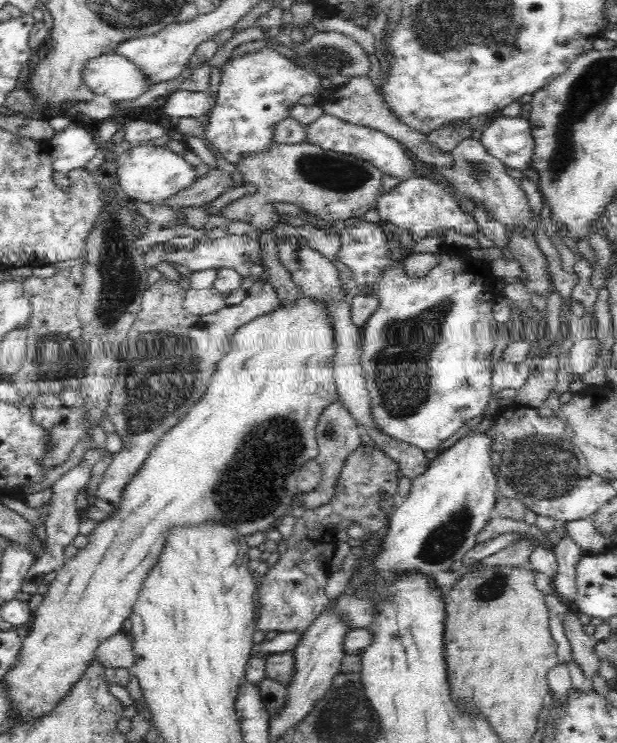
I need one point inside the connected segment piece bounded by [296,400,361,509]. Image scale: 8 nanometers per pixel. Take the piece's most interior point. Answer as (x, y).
(337, 433)

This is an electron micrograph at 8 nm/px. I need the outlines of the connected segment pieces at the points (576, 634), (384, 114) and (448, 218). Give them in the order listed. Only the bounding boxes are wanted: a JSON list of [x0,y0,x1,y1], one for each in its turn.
[[564,608,601,680],[322,77,452,166],[377,177,480,242]]

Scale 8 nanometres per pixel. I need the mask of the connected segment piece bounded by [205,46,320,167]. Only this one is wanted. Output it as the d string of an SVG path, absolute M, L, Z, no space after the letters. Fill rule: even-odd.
M273 46L230 57L221 66L219 78L216 104L205 126L205 139L210 140L226 162L235 167L276 143L274 126L290 118L292 108L300 98L315 92L320 80L306 65L289 61Z

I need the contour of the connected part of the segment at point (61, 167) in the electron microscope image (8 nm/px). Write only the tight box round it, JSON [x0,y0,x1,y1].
[48,124,98,189]

